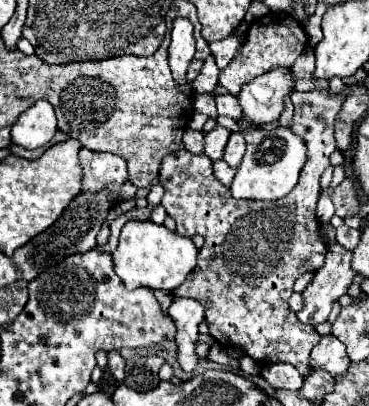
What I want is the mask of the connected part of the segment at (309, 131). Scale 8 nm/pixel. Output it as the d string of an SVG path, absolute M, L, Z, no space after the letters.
M351 86L345 88L343 94L333 96L329 90L313 90L313 92L293 92L291 102L295 106L293 126L291 130L303 138L307 144L307 162L301 170L297 186L277 202L257 202L257 200L235 200L229 194L229 188L223 186L211 172L211 162L205 154L195 156L187 150L177 150L177 154L165 156L161 164L159 178L163 180L165 192L163 195L163 208L167 214L177 222L177 232L181 236L199 234L205 238L203 248L197 256L197 266L193 274L173 290L175 298L193 298L205 306L205 320L209 326L209 334L221 342L223 348L243 348L247 356L257 362L287 362L295 366L303 376L309 370L309 352L321 340L313 326L297 322L297 316L289 310L289 296L293 294L295 280L305 272L317 272L325 262L327 246L319 236L321 224L315 218L315 206L319 200L319 178L329 166L329 156L335 152L335 140L331 140L331 128L335 124L337 112L345 96L349 94Z

